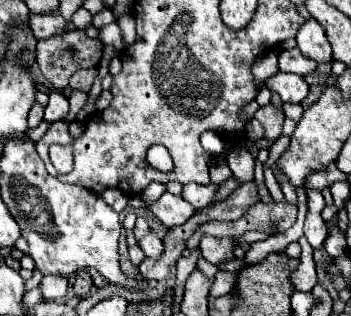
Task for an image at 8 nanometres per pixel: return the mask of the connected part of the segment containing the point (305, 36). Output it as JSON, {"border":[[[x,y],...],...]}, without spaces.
{"border":[[[314,18],[304,20],[304,24],[300,26],[300,30],[296,34],[296,40],[298,40],[298,48],[308,58],[316,60],[318,64],[332,62],[332,48],[326,38],[326,30]]]}

